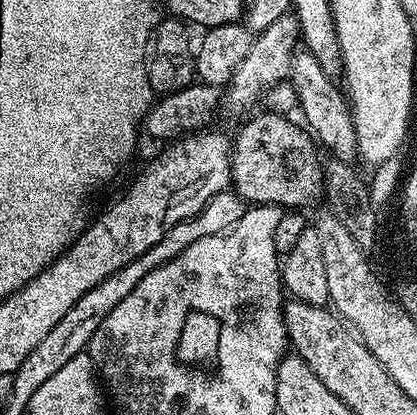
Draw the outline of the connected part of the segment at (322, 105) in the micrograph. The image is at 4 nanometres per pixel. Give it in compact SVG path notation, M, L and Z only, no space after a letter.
M299 49L291 58L287 79L294 89L296 104L306 121L304 124L312 134L315 134L316 140L325 149L327 147L334 158L354 158L357 153L356 129L350 113L350 102L342 88L334 84L334 78L325 73L320 62L311 53L306 49Z

